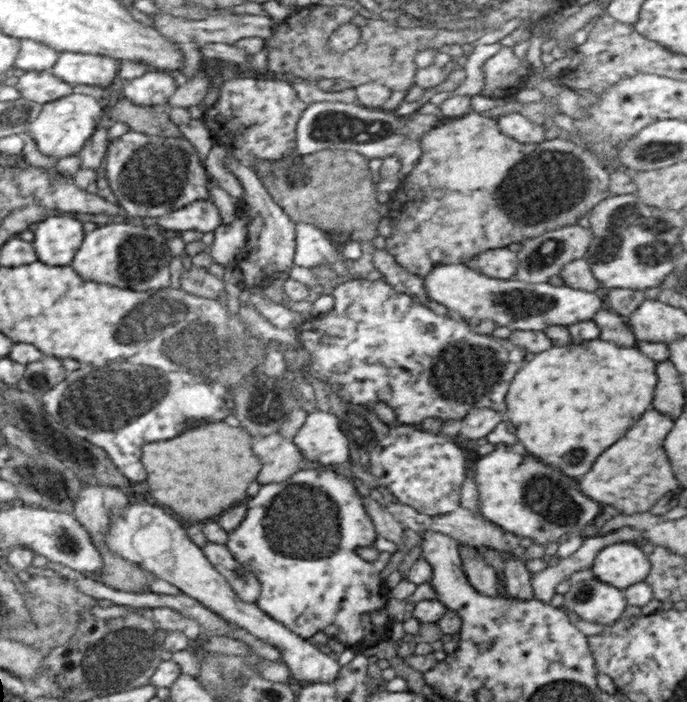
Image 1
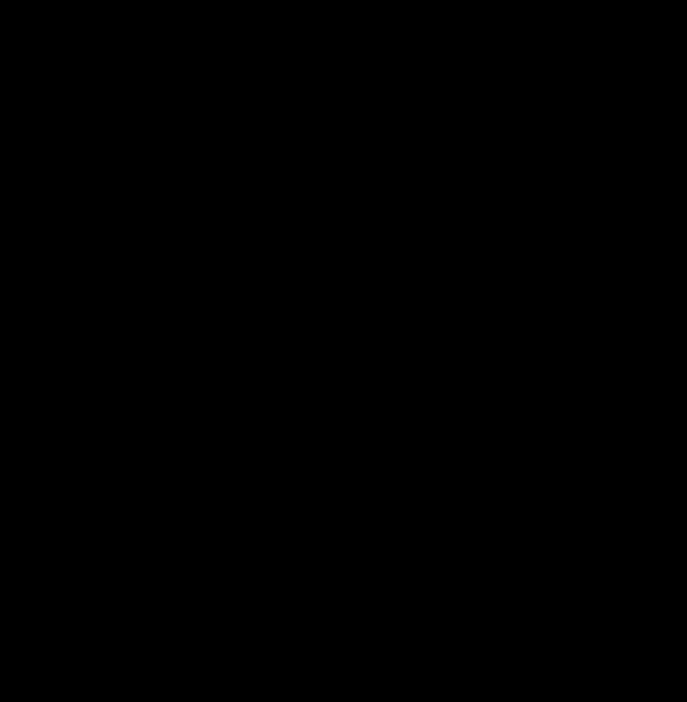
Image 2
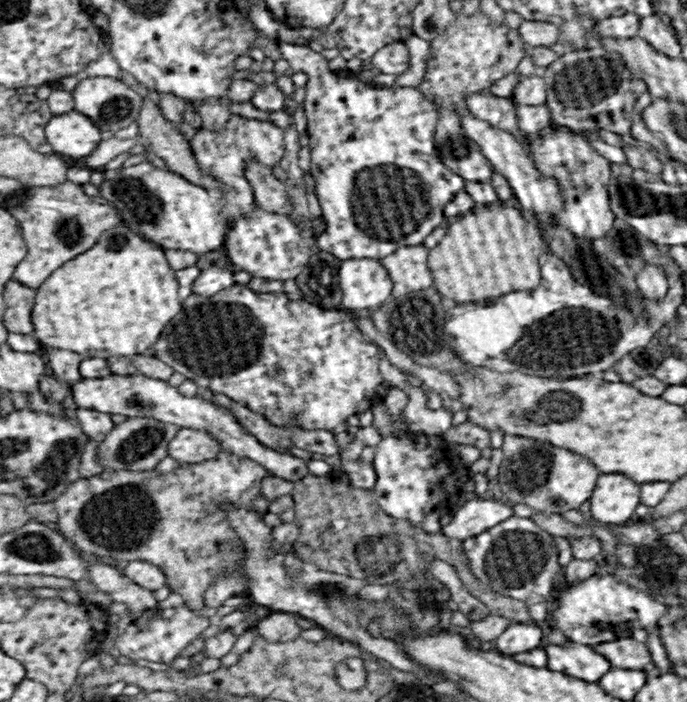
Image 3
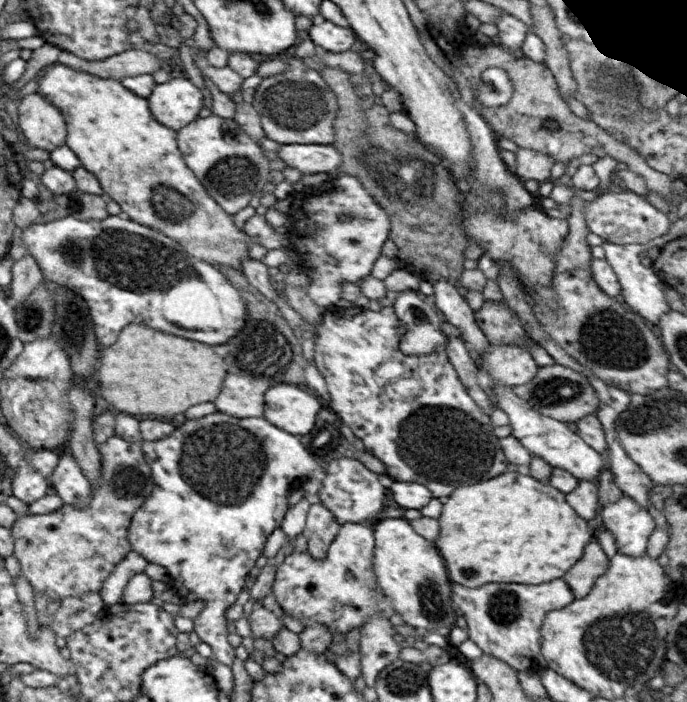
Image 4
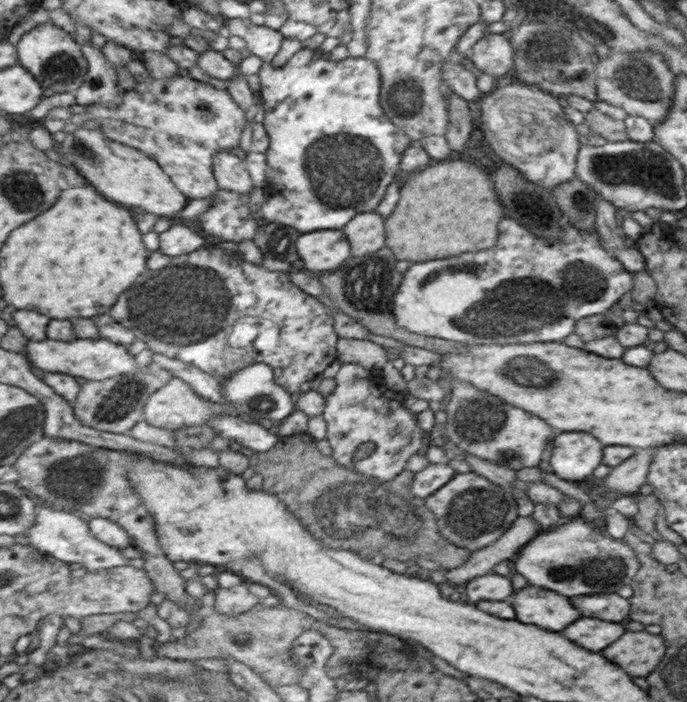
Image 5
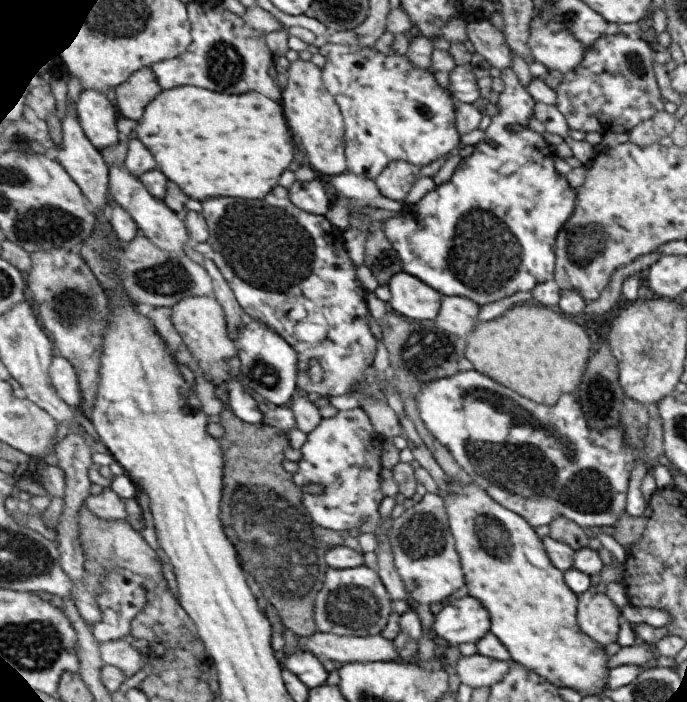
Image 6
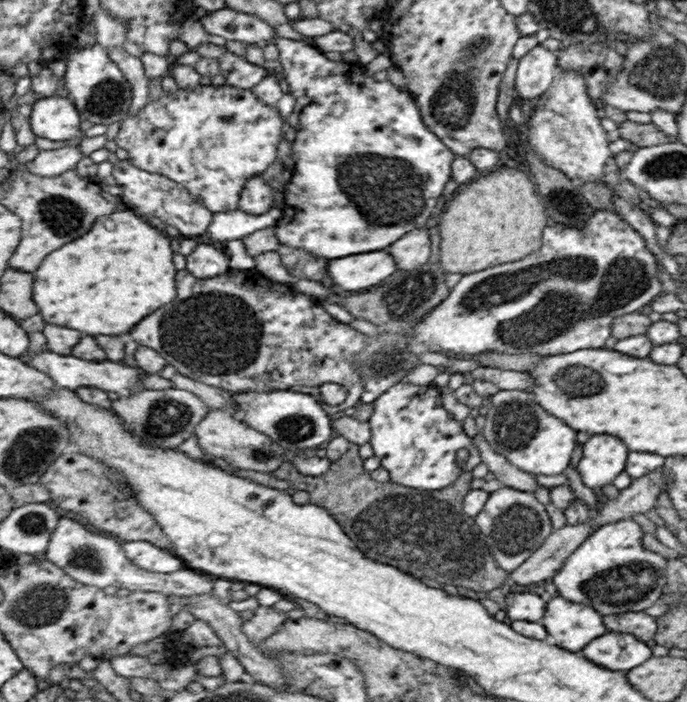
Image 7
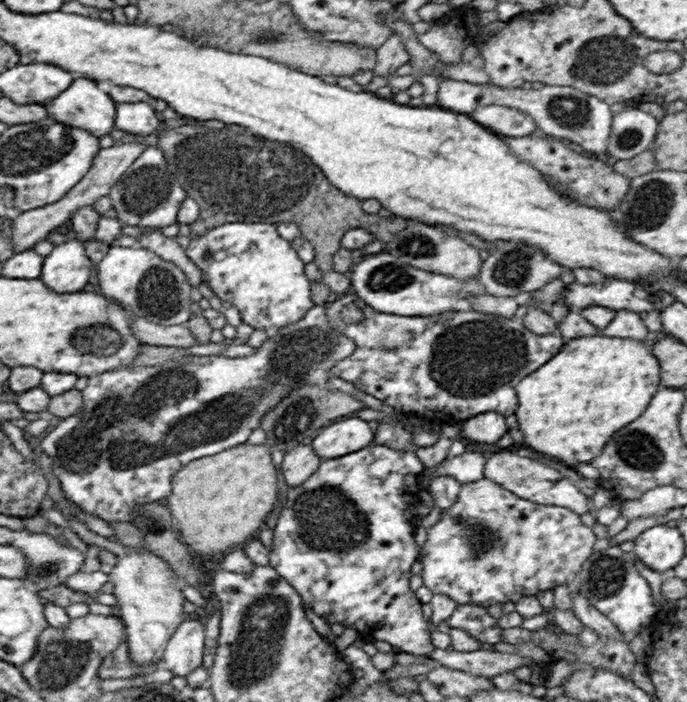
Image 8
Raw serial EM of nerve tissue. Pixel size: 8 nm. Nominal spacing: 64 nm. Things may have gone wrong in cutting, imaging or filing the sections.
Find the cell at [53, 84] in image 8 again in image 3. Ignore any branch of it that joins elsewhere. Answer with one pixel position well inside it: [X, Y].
[625, 684]

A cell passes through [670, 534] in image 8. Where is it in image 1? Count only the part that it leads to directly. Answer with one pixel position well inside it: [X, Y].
[617, 564]

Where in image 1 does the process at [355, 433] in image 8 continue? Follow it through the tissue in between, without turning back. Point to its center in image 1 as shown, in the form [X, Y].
[319, 438]

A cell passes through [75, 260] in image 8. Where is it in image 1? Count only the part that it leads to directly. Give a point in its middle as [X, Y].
[53, 238]

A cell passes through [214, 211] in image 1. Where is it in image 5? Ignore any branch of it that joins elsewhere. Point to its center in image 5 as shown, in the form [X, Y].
[427, 482]

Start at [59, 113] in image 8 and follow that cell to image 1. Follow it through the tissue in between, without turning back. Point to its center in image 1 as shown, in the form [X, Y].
[88, 69]

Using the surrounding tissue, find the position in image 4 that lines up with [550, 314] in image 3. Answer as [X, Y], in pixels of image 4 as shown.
[132, 289]

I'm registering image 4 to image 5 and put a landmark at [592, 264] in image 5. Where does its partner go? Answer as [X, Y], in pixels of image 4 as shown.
[57, 267]

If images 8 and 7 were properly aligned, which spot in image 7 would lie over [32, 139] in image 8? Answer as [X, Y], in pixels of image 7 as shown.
[621, 594]

